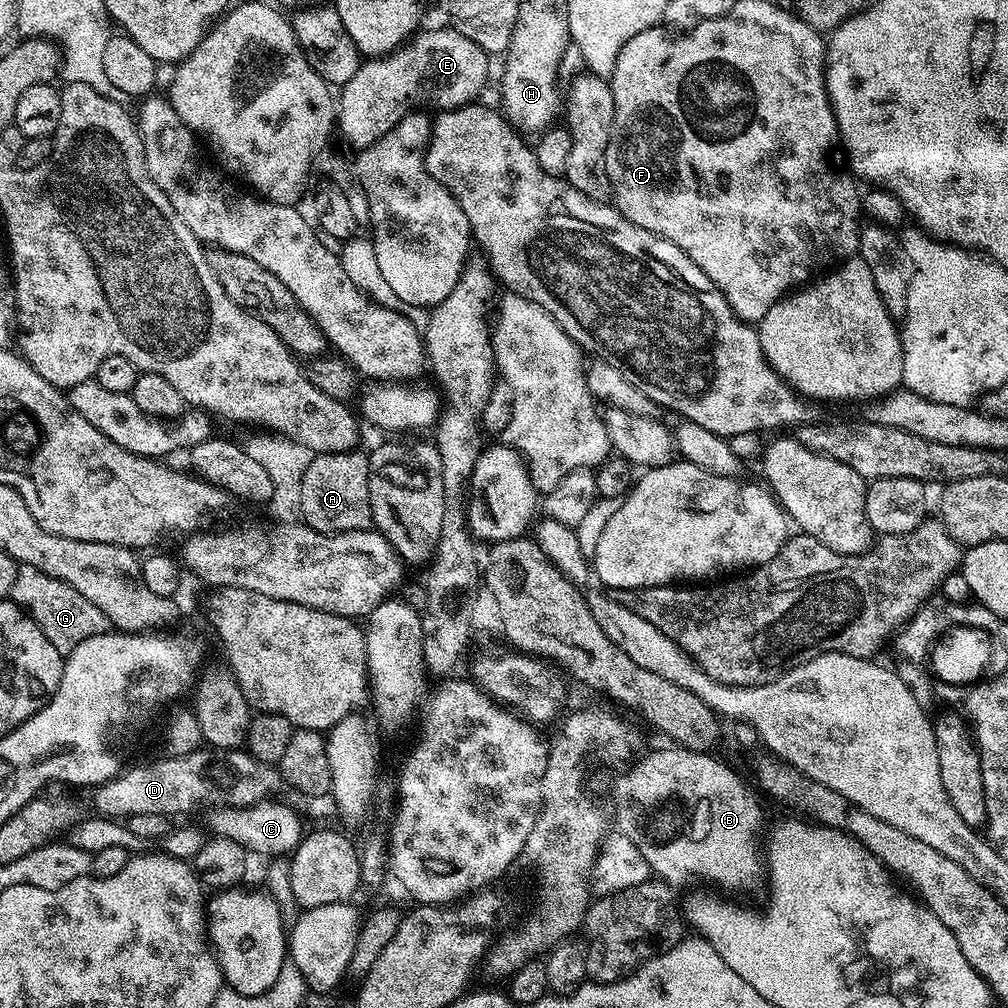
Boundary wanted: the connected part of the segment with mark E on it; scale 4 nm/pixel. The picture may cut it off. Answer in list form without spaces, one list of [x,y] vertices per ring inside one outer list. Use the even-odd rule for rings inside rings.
[[[451,26],[436,28],[433,32],[423,32],[411,42],[397,48],[395,52],[389,52],[379,58],[365,59],[358,74],[354,74],[354,78],[350,78],[350,82],[346,82],[339,89],[338,99],[335,101],[335,127],[338,129],[338,136],[340,132],[341,138],[353,150],[369,148],[371,144],[378,142],[378,138],[382,138],[382,134],[386,134],[403,116],[408,115],[413,106],[419,105],[416,104],[419,100],[432,100],[436,110],[447,110],[461,108],[479,97],[476,95],[483,90],[484,83],[488,80],[489,53],[482,51],[478,45],[470,42],[470,38],[466,38]]]

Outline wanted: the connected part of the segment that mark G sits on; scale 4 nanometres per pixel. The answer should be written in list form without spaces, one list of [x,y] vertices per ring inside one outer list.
[[[17,567],[10,598],[32,617],[42,634],[46,634],[46,638],[54,642],[61,654],[73,652],[86,638],[101,636],[110,628],[106,614],[102,614],[102,610],[98,610],[94,602],[86,602],[86,598],[82,598],[78,590],[74,590],[69,584],[63,584],[61,580],[42,574],[42,570]]]

